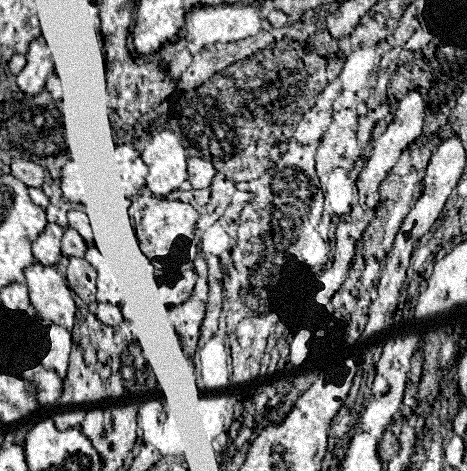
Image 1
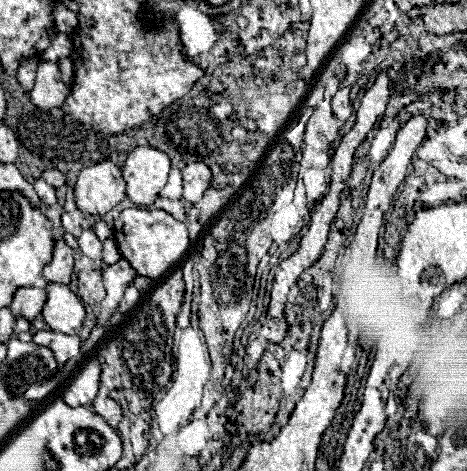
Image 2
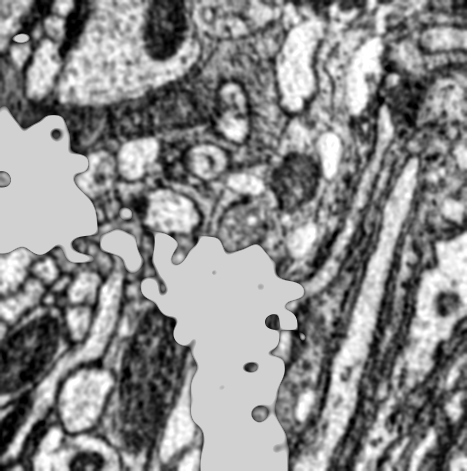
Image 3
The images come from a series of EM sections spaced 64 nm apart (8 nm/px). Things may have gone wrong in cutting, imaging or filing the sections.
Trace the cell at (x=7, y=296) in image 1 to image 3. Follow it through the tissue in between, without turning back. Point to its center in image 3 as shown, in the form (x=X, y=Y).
(x=46, y=270)

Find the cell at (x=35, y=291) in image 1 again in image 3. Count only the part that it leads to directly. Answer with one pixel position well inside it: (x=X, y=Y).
(x=84, y=289)

